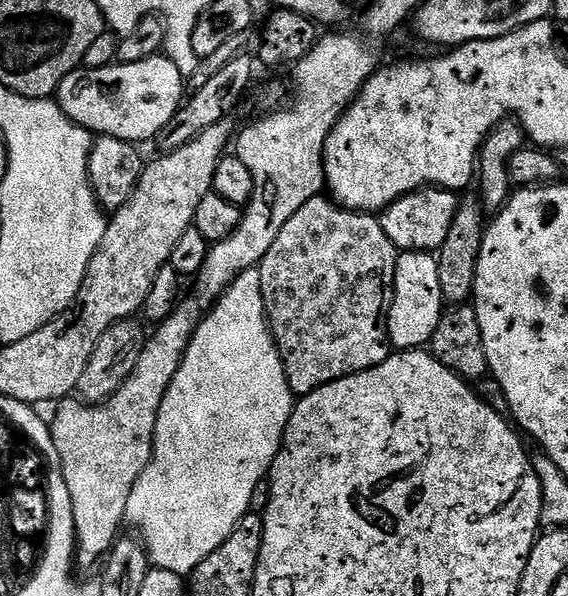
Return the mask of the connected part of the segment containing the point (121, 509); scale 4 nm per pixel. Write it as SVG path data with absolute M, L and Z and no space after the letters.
M332 30L329 36L326 34L321 35L316 45L306 53L302 59L297 60L292 72L292 84L293 88L290 88L290 100L292 96L292 105L281 107L279 110L269 111L264 114L261 120L256 120L244 133L237 135L234 140L234 152L235 155L240 157L242 162L246 162L246 166L250 169L250 174L254 174L254 194L252 200L243 209L240 225L238 230L234 230L234 234L230 234L230 238L226 238L222 242L211 245L208 249L208 257L206 262L202 266L202 270L197 272L194 277L194 283L196 283L196 297L193 300L187 300L187 298L181 299L176 305L176 309L164 319L164 323L155 325L154 331L156 332L147 337L144 342L144 349L142 354L138 354L138 366L134 366L134 370L130 374L130 378L126 378L126 382L122 382L122 386L109 400L104 401L102 404L90 404L79 398L65 398L55 405L56 417L51 417L50 427L52 429L52 437L54 438L54 446L58 446L58 458L60 459L60 473L66 478L66 490L70 490L70 502L72 503L72 509L74 510L74 530L76 531L76 560L79 563L83 563L86 567L92 568L96 563L99 565L101 561L107 557L108 553L112 551L113 544L116 543L118 537L121 535L122 529L125 527L126 521L124 515L126 514L126 502L130 502L130 494L134 490L134 486L138 482L138 478L142 474L142 470L146 470L146 466L152 460L152 447L154 446L154 434L156 433L156 423L158 422L158 410L162 406L162 398L166 398L166 390L170 386L170 382L174 378L174 374L178 374L178 370L182 366L182 358L186 354L186 350L190 346L190 342L194 338L196 328L204 319L205 310L211 309L212 305L223 296L224 291L232 285L243 272L253 271L259 265L262 258L266 258L266 253L270 250L270 246L274 246L274 238L278 238L278 230L282 230L282 226L286 226L286 222L290 222L290 218L294 218L294 214L298 214L298 209L302 206L306 206L306 202L310 202L310 198L321 195L325 191L326 185L324 183L324 143L326 138L330 134L330 130L335 124L340 121L340 115L342 115L352 103L352 99L360 93L362 86L371 76L378 71L378 63L376 64L376 52L372 49L372 44L368 40L363 40L356 32L340 32L344 30Z

